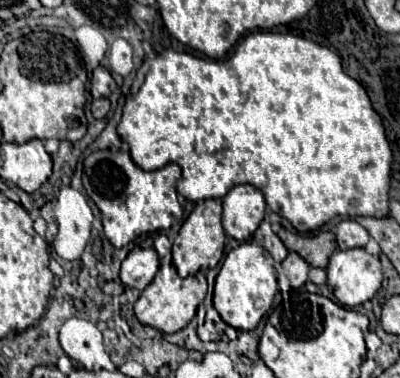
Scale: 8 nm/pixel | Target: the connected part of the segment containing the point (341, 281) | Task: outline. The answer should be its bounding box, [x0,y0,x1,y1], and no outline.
[327,247,383,307]

